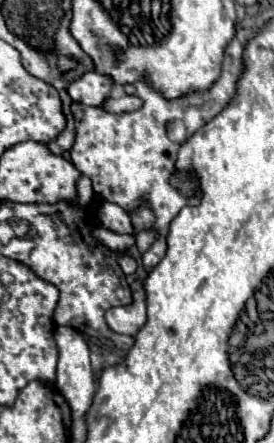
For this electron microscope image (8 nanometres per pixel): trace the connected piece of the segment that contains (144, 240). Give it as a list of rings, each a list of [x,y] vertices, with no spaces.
[[[140,231],[140,233],[136,233],[140,253],[144,253],[144,251],[154,243],[154,239],[156,239],[156,237],[158,237],[158,233],[156,233],[156,231]]]

